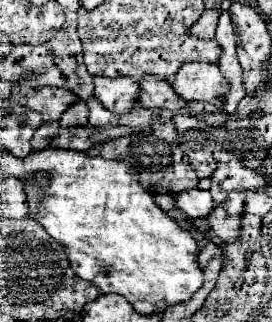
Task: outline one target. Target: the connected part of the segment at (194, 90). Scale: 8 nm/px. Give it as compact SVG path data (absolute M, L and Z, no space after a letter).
M183 62L169 84L183 102L225 106L225 96L229 92L227 78L223 78L219 64L213 62Z

